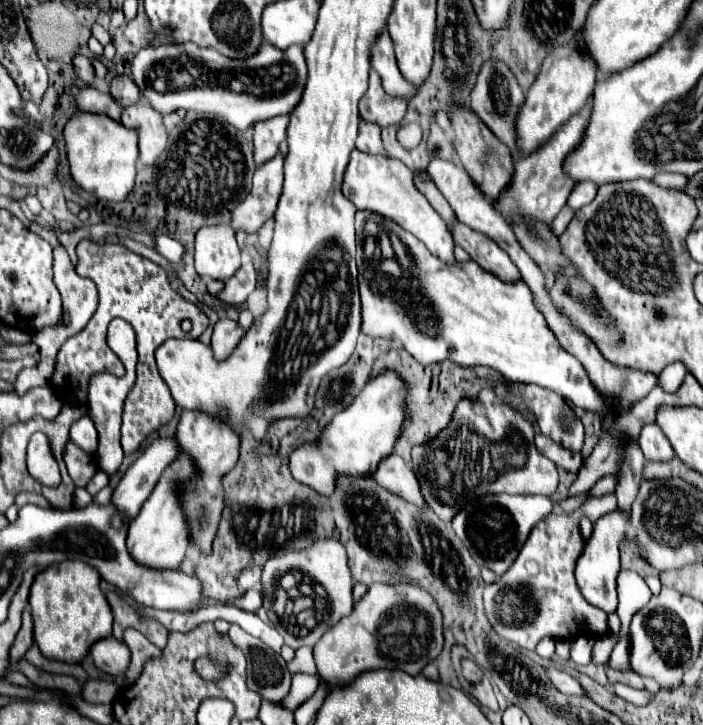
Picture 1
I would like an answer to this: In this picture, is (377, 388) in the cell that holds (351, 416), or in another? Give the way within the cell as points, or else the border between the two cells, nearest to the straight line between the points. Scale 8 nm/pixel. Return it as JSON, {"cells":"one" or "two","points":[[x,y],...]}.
{"cells":"one","points":[[370,409]]}

